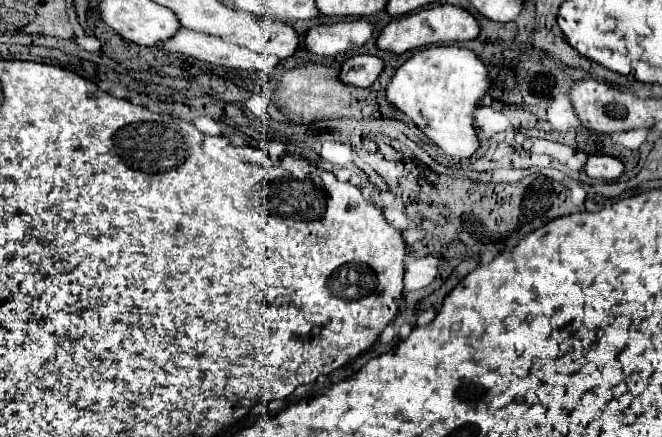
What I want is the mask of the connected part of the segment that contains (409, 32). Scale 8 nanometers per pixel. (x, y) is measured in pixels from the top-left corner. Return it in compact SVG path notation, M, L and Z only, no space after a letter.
M436 5L432 9L422 9L414 15L390 21L376 37L376 47L390 53L404 53L416 47L426 47L434 43L448 43L448 41L470 41L476 39L480 33L478 21L472 13L456 5Z

